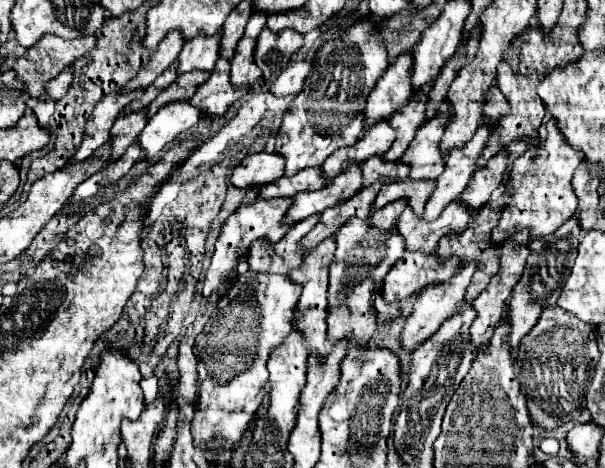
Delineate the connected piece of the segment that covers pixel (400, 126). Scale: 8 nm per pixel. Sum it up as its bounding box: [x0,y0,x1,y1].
[385,84,431,162]

